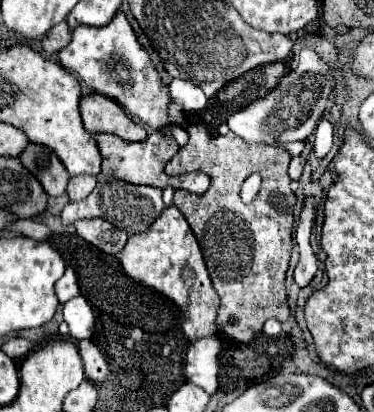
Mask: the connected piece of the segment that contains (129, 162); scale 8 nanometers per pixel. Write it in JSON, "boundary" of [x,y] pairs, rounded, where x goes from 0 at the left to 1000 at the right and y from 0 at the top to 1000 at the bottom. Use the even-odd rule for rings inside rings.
{"boundary":[[[409,320],[404,330],[393,330],[377,345],[340,345],[302,325],[259,325],[254,340],[259,340],[265,369],[275,379],[270,417],[281,427],[302,427],[313,437],[350,442],[350,447],[398,447],[398,451],[420,451],[420,456],[463,451],[463,456],[489,456],[489,461],[521,466],[521,471],[543,471],[559,456],[559,427],[543,417],[505,417],[489,427],[441,422],[441,398],[473,374],[479,354],[468,340],[441,340],[425,320]]]}

